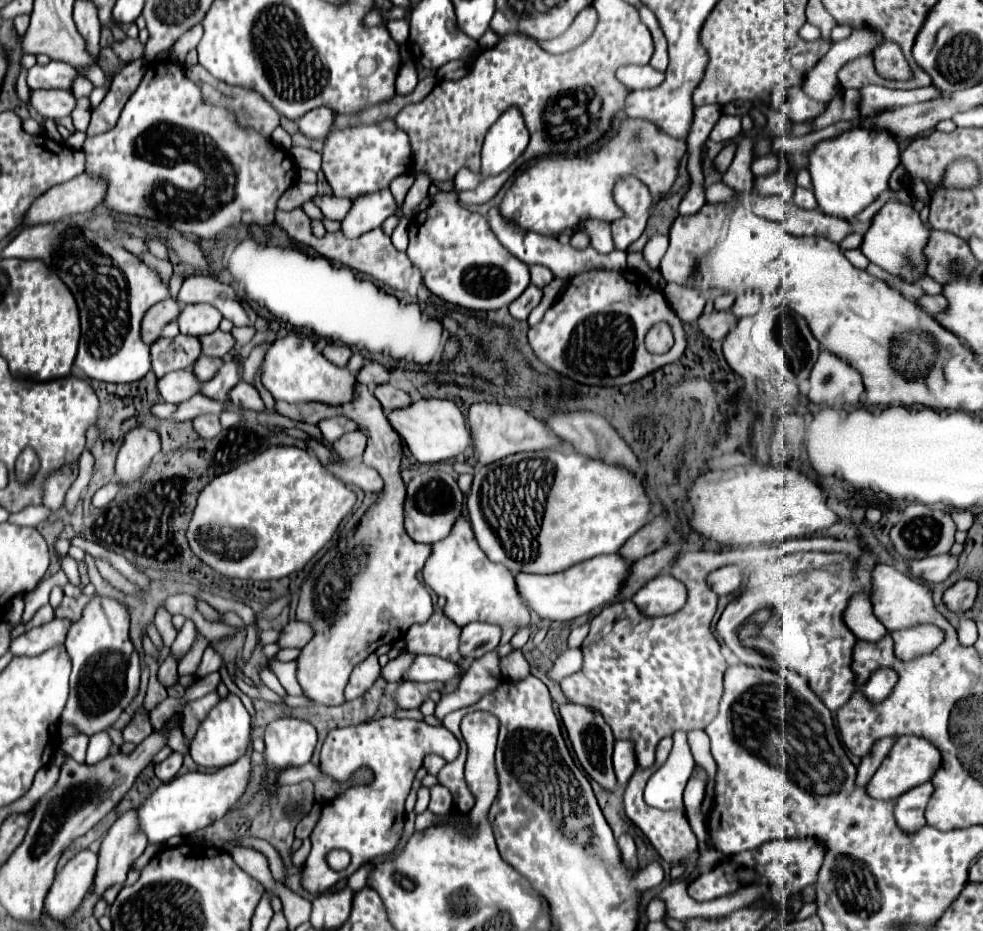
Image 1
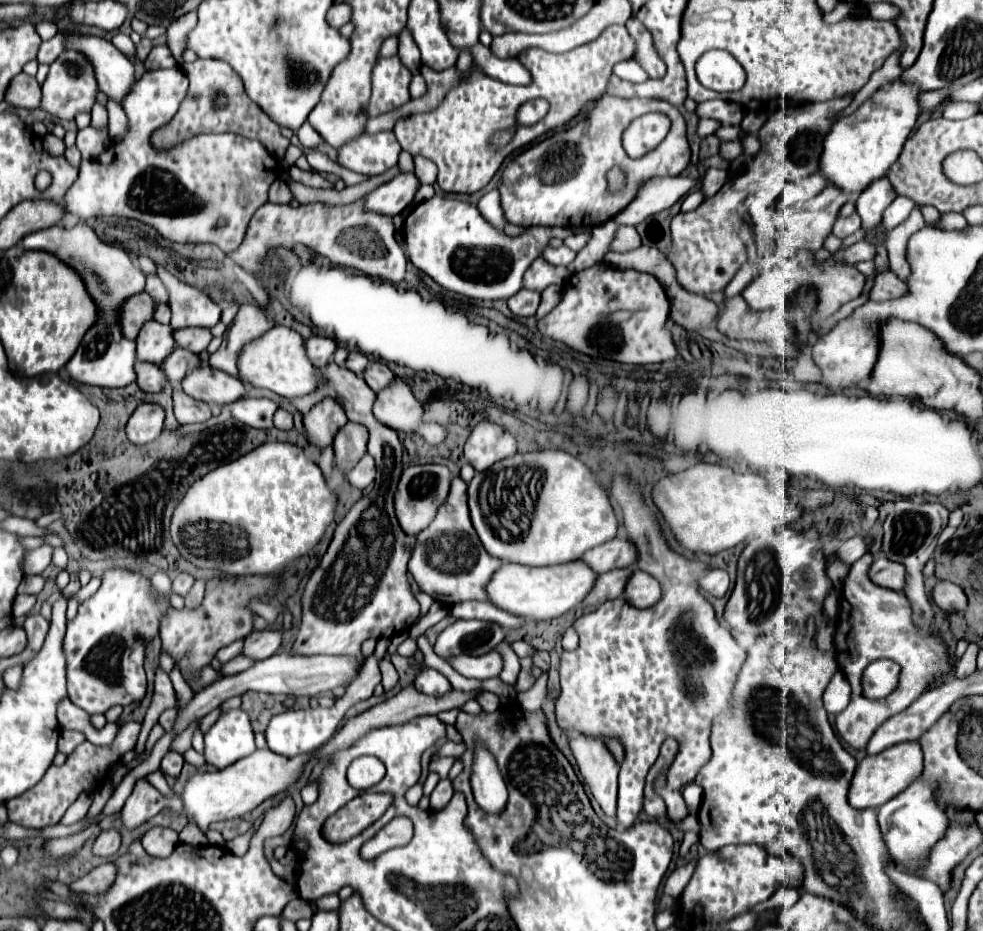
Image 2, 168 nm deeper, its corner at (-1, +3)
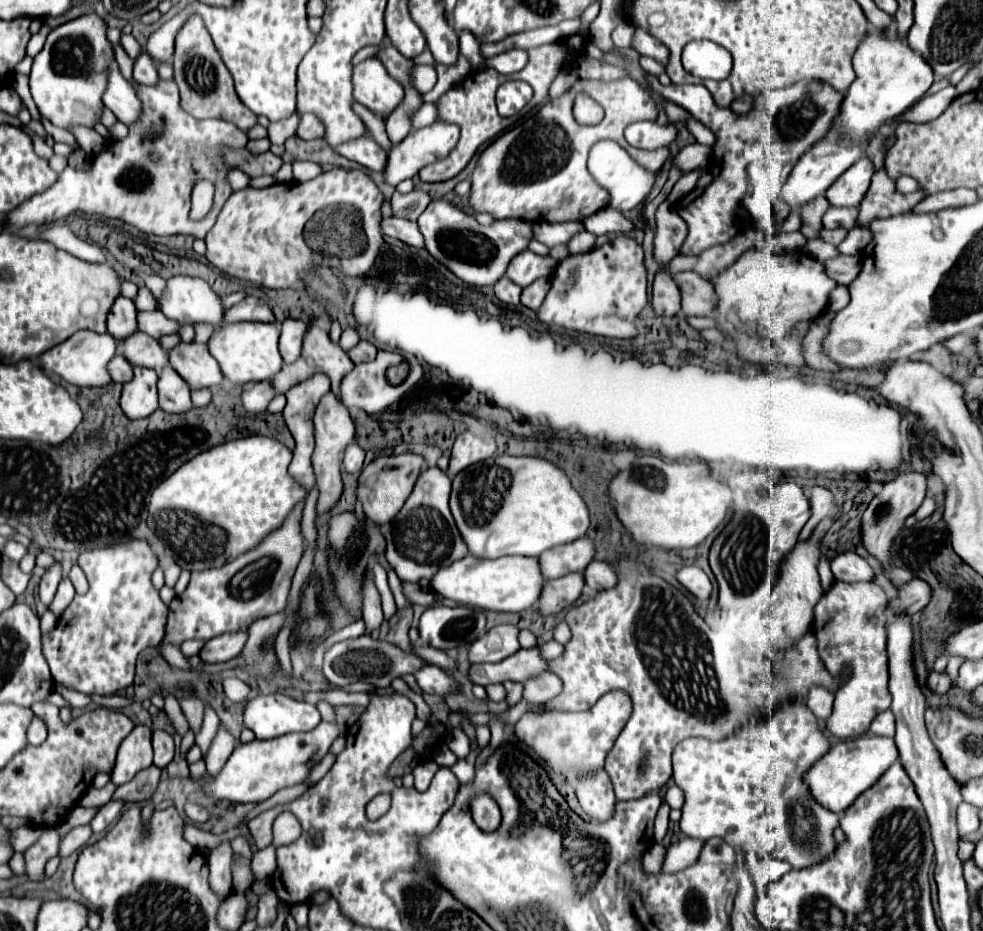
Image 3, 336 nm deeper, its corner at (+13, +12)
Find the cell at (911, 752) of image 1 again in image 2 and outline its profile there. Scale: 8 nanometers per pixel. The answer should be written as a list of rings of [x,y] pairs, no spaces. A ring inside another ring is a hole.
[[[918,741],[898,743],[892,745],[876,755],[866,755],[852,777],[852,785],[848,789],[848,803],[854,809],[876,809],[896,797],[900,791],[904,791],[912,781],[916,781],[922,775],[922,749]]]

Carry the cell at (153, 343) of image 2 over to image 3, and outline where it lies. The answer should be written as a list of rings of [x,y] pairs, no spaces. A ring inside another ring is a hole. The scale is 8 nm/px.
[[[120,296],[114,302],[114,308],[110,310],[108,316],[108,332],[116,338],[116,340],[126,340],[128,336],[132,336],[138,330],[138,310],[134,306],[132,300]]]

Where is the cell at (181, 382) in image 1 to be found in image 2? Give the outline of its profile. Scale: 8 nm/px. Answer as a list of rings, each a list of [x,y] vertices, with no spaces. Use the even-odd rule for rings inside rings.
[[[136,361],[136,383],[146,393],[158,393],[162,389],[164,373],[158,365],[148,365],[142,361]]]

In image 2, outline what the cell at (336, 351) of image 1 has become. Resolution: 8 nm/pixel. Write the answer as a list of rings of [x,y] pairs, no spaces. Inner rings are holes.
[[[312,335],[312,337],[304,339],[304,343],[306,343],[308,359],[312,361],[312,365],[316,365],[316,369],[324,369],[338,347],[338,343],[334,339],[322,337],[322,335]]]

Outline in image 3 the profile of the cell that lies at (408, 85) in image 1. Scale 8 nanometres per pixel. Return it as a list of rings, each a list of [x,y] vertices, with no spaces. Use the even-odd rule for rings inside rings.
[[[420,65],[411,70],[411,79],[414,87],[420,94],[430,92],[437,82],[437,74],[432,66]]]

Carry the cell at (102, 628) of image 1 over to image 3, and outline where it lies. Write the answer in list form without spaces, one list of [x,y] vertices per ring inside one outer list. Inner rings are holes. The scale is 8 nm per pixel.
[[[136,540],[134,544],[114,544],[114,548],[84,552],[78,558],[78,566],[84,570],[90,588],[84,596],[74,596],[52,632],[42,634],[42,654],[56,684],[82,694],[114,696],[122,688],[132,686],[136,656],[148,646],[158,646],[162,640],[168,606],[150,582],[150,574],[158,566],[158,558],[146,542]]]

